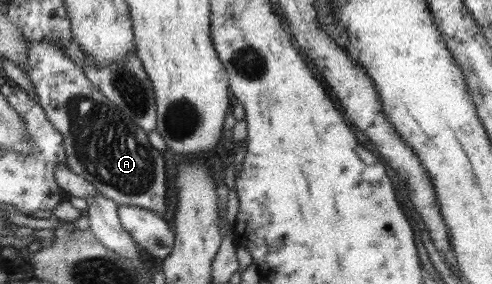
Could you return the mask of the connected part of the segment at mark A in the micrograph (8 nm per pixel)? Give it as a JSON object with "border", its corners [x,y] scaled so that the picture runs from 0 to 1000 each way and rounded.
{"border":[[[79,141],[77,148],[63,148],[57,158],[55,183],[55,222],[49,229],[49,250],[59,264],[59,278],[67,296],[77,366],[91,387],[96,419],[106,433],[106,444],[120,461],[120,468],[128,479],[128,511],[132,542],[136,546],[136,574],[140,595],[175,630],[197,665],[199,680],[213,687],[222,701],[228,701],[238,722],[264,722],[285,732],[295,732],[313,746],[319,746],[325,761],[331,757],[335,736],[339,736],[339,613],[337,613],[337,574],[331,553],[331,539],[307,514],[299,486],[301,461],[295,461],[289,447],[283,447],[276,433],[270,433],[258,401],[252,391],[246,391],[244,377],[238,377],[234,363],[230,363],[224,349],[217,349],[215,335],[205,327],[205,317],[199,306],[193,306],[175,275],[175,264],[169,257],[169,246],[148,208],[140,201],[140,194],[124,169],[118,169],[108,148],[96,141]]]}

